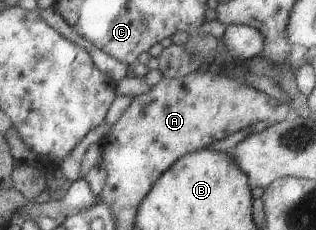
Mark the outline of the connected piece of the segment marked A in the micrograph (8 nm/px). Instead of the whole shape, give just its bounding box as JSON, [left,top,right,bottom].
[92,71,294,208]

